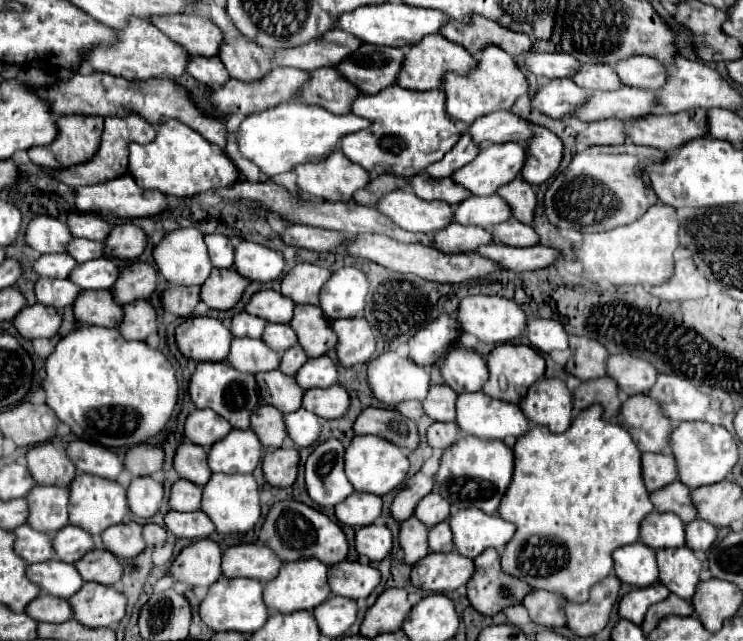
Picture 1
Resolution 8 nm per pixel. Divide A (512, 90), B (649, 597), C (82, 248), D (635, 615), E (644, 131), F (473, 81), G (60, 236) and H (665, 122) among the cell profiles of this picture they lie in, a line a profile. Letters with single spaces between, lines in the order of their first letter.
A F
B D
C
E H
G

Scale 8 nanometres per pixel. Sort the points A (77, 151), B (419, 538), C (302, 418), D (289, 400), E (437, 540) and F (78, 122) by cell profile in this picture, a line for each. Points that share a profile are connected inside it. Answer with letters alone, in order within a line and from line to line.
A F
B
C
D
E

